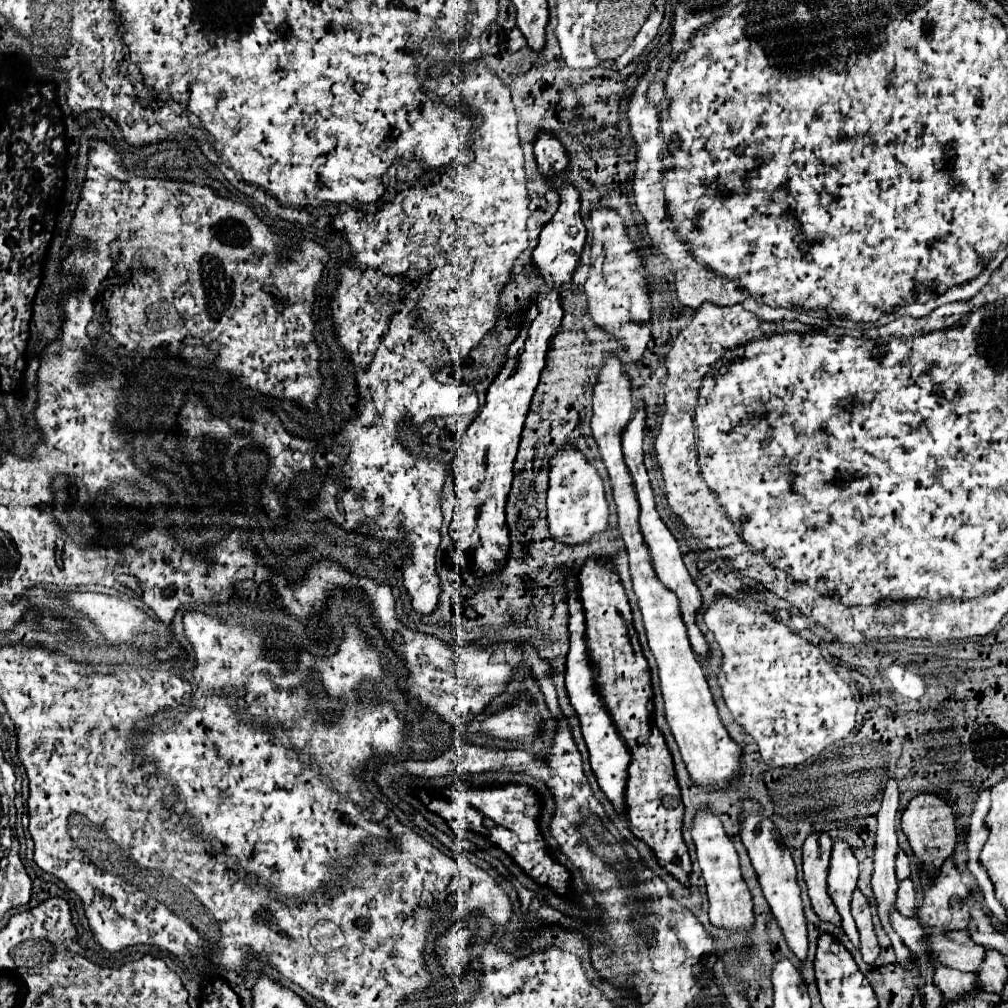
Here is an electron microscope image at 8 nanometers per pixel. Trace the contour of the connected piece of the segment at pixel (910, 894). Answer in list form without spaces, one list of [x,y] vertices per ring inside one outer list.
[[[905,879],[899,883],[897,891],[897,911],[905,917],[915,917],[915,887],[911,879]]]

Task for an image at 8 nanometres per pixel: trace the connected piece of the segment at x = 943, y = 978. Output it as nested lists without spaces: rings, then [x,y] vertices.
[[[943,965],[935,969],[935,985],[947,1001],[979,991],[979,987],[975,985],[975,973],[963,973],[963,971],[943,967]]]

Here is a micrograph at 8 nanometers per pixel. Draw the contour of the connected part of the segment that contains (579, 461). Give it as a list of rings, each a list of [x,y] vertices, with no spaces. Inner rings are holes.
[[[571,443],[563,445],[551,459],[549,471],[549,491],[547,491],[547,521],[549,531],[559,543],[581,543],[601,533],[607,527],[607,501],[603,491],[603,481],[587,457]]]

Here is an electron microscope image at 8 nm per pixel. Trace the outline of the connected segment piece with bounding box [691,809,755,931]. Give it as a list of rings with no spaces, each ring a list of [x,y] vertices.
[[[701,809],[693,819],[691,835],[697,845],[697,861],[701,865],[701,871],[703,871],[705,883],[707,883],[707,895],[709,895],[709,903],[711,903],[711,907],[709,907],[711,925],[731,929],[731,931],[741,931],[741,929],[749,931],[755,923],[751,893],[749,893],[747,883],[741,877],[737,851],[735,851],[731,839],[727,837],[719,817],[707,809]]]

